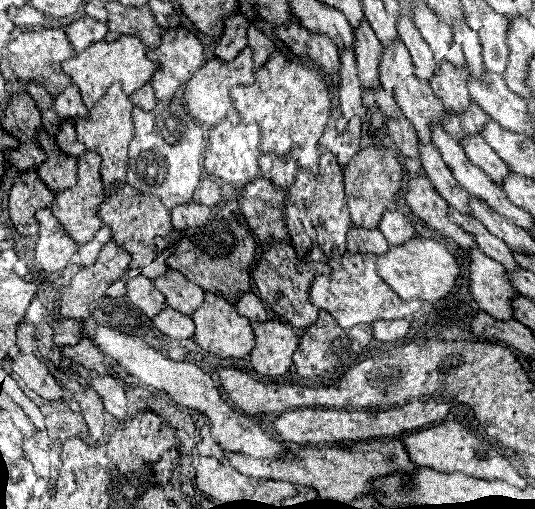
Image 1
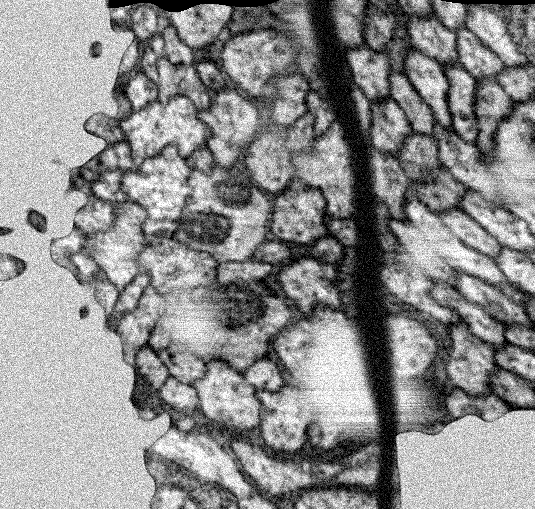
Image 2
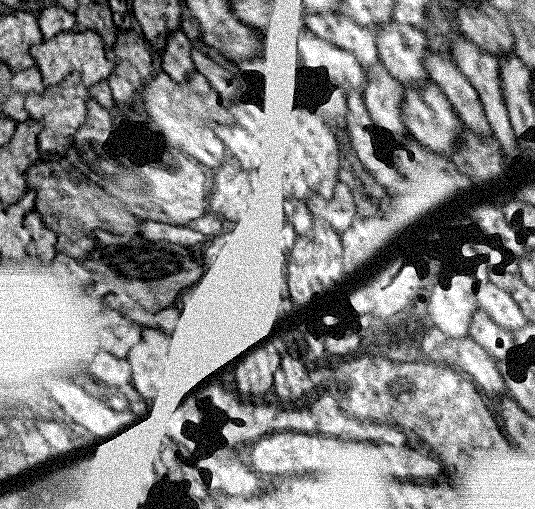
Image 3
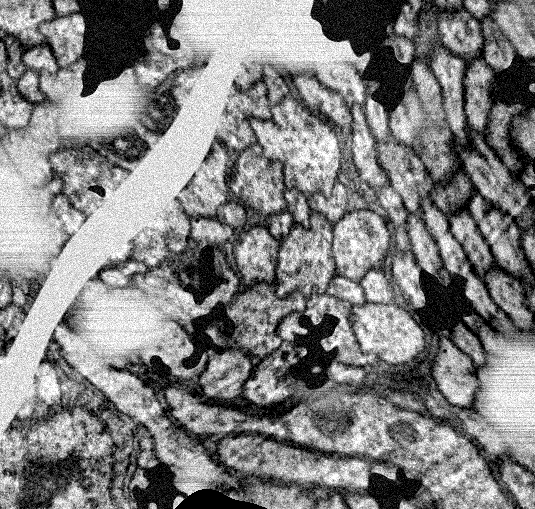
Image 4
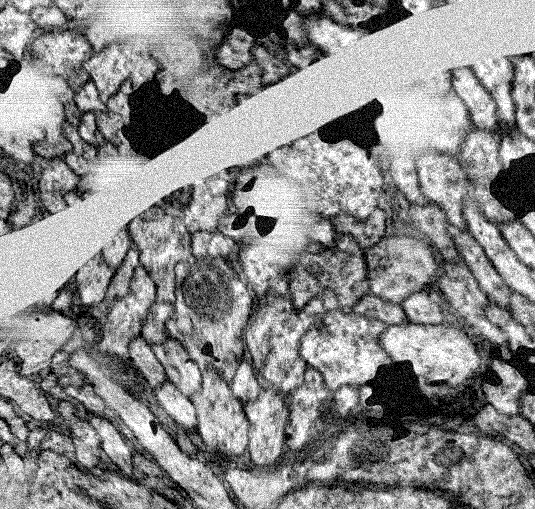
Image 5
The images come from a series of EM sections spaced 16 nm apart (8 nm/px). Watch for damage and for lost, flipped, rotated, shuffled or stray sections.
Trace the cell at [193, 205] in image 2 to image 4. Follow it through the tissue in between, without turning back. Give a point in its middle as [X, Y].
[142, 136]

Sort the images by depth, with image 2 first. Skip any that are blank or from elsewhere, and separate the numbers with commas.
2, 5, 1, 3, 4

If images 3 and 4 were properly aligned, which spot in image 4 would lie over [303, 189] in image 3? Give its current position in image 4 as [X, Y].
[306, 184]

